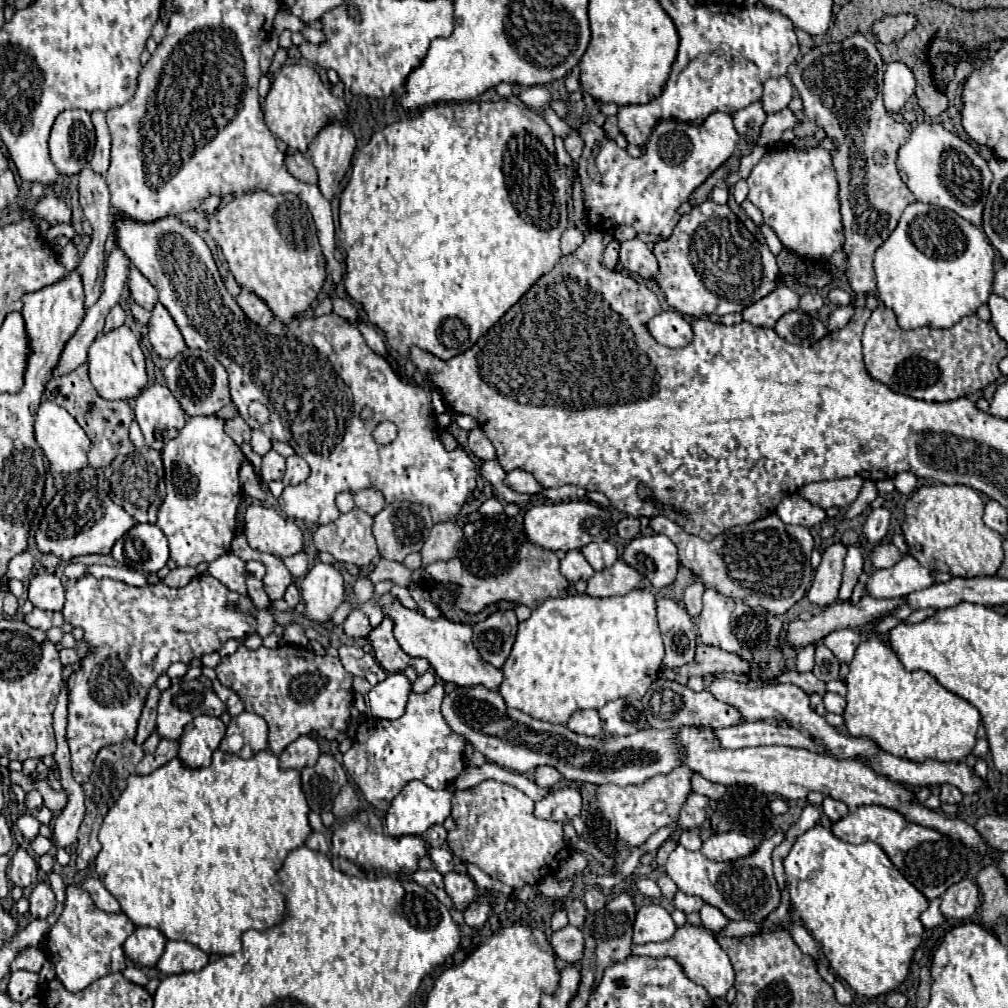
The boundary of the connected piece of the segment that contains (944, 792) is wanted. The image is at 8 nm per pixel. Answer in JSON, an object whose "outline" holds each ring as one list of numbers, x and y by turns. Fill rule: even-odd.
{"outline":[[943,784,943,786,941,786,941,794,939,794,939,798,941,798,943,804,959,804,961,798,963,798,963,794,961,794,961,790,959,790,957,786]]}

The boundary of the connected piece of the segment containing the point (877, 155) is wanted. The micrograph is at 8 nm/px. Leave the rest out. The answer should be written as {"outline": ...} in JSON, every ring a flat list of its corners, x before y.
{"outline":[[855,34,843,42,829,42,809,50,791,76,793,86,803,98,805,116,817,122,835,144,831,156,839,180,845,230,845,274,857,294,873,294,877,290,873,254,895,230,903,210,915,202,895,166,897,150,907,142,909,128,905,122,887,116,881,98,883,74,885,64,877,48,861,34]]}

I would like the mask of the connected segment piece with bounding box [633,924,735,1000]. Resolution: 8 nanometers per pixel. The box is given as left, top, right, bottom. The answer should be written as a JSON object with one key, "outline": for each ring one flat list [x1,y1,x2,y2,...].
{"outline":[[685,924,685,926,677,928,675,936,667,942,633,946,633,954,635,956,649,956,649,958,667,958,667,956,673,958,683,968,685,976,691,982,695,982,695,984,699,984,707,990,711,1000,723,998,735,982,735,972,733,972,733,966,729,962,729,956,721,950,715,936,707,928,697,928,697,926,691,926,691,924]]}

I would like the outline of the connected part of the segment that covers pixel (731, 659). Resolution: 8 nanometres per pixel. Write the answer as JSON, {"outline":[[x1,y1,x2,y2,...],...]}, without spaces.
{"outline":[[699,644,697,646,697,652,695,652,695,658,687,664,687,666,681,666,679,670,675,670,675,682,679,684,687,684,687,680,691,676,701,676,701,678,709,678,709,676,715,676,715,674,727,674,727,672,747,672,751,666,749,662,741,660,739,656,735,654,729,654,729,652,723,652,719,648,713,648,713,646,705,646,705,644]]}

